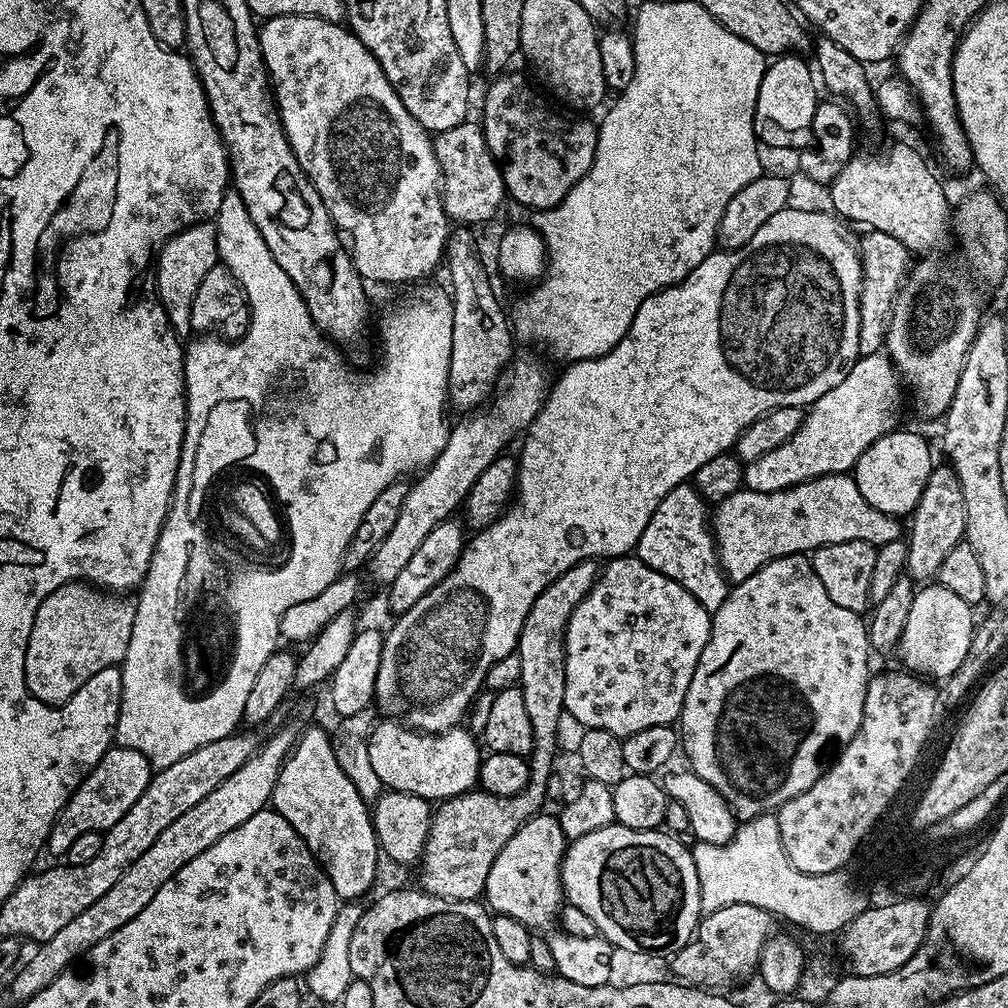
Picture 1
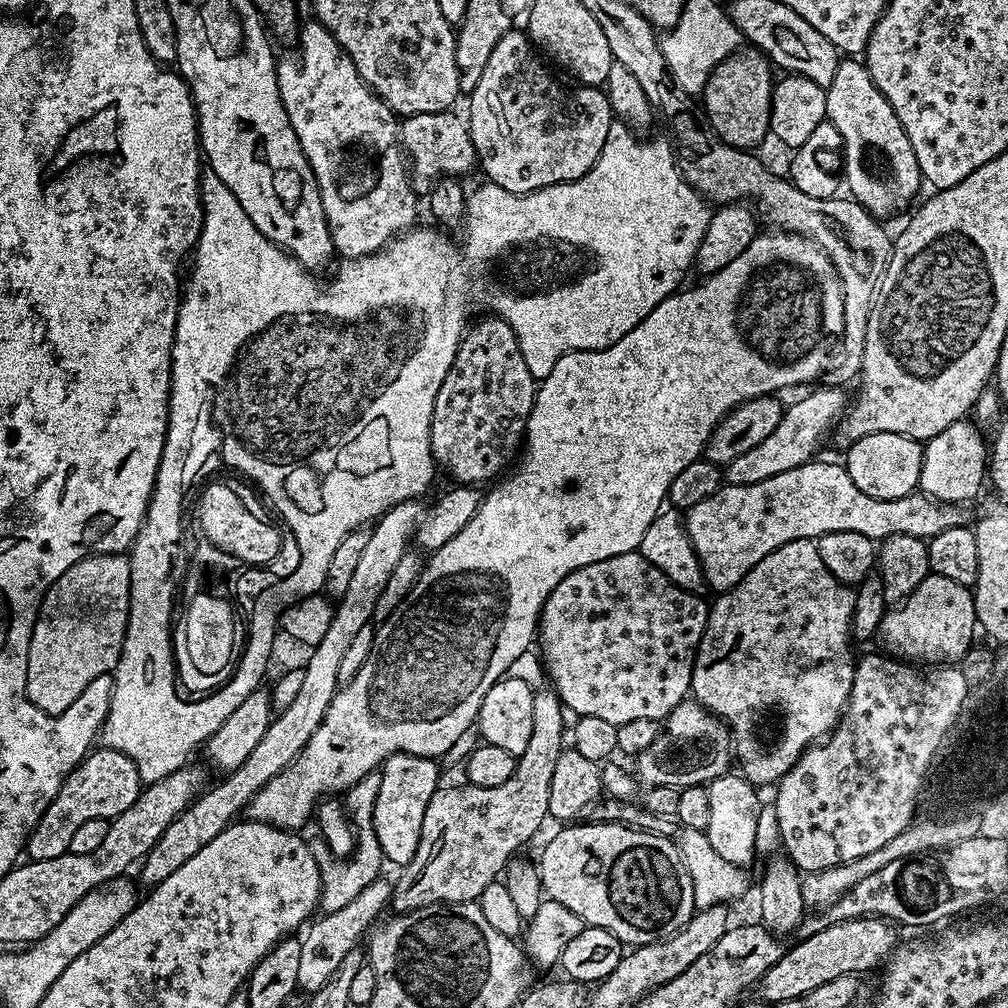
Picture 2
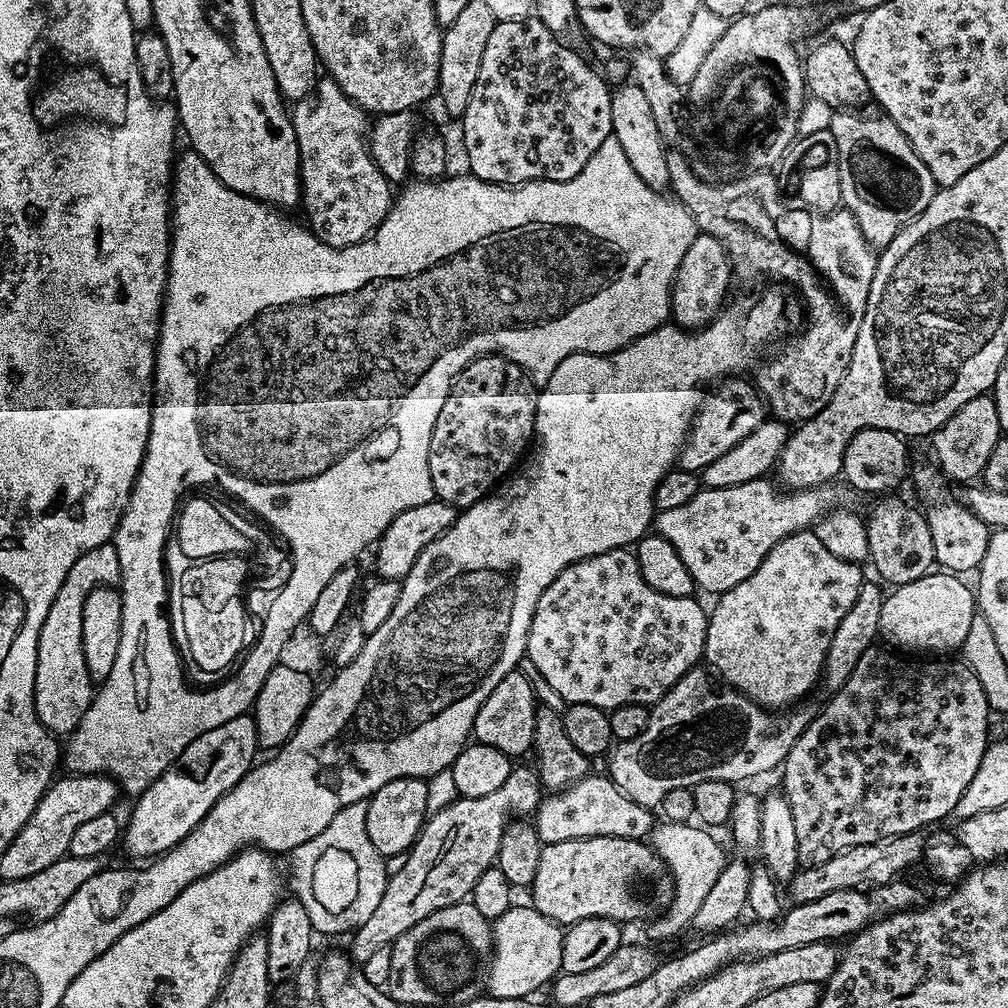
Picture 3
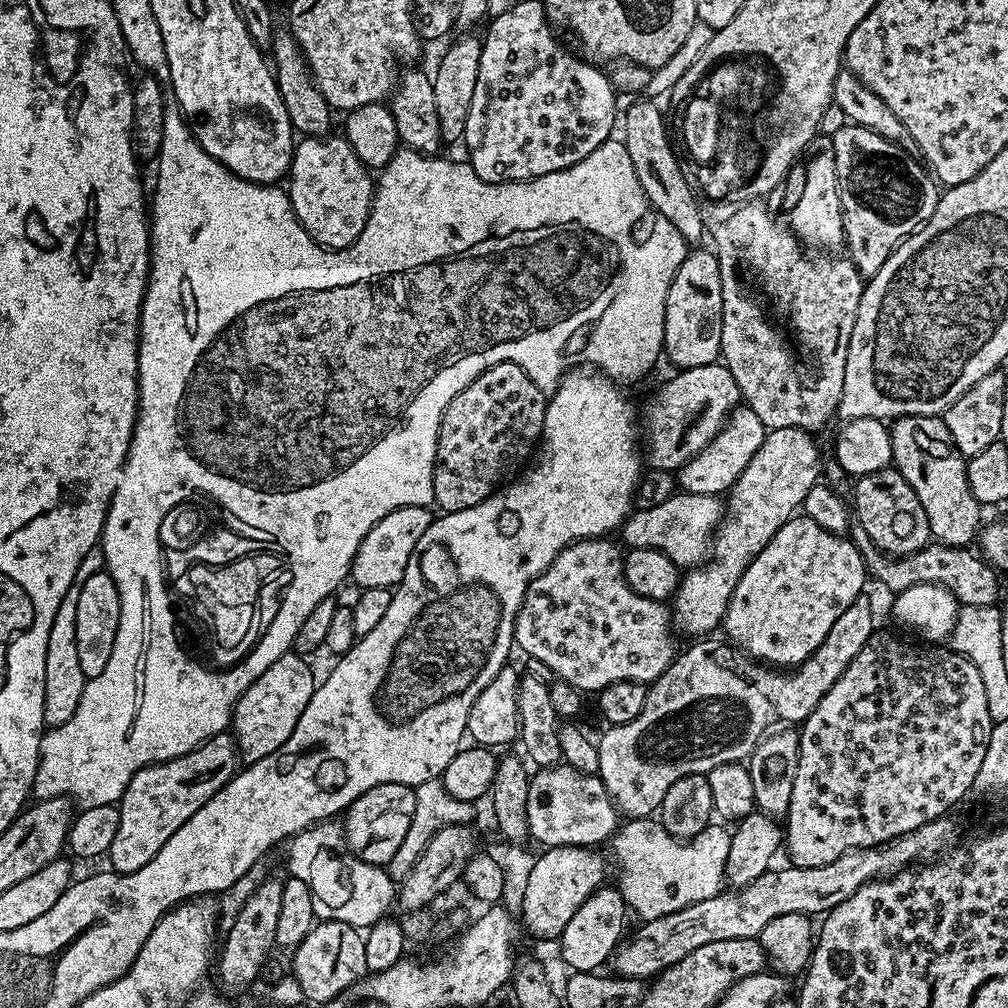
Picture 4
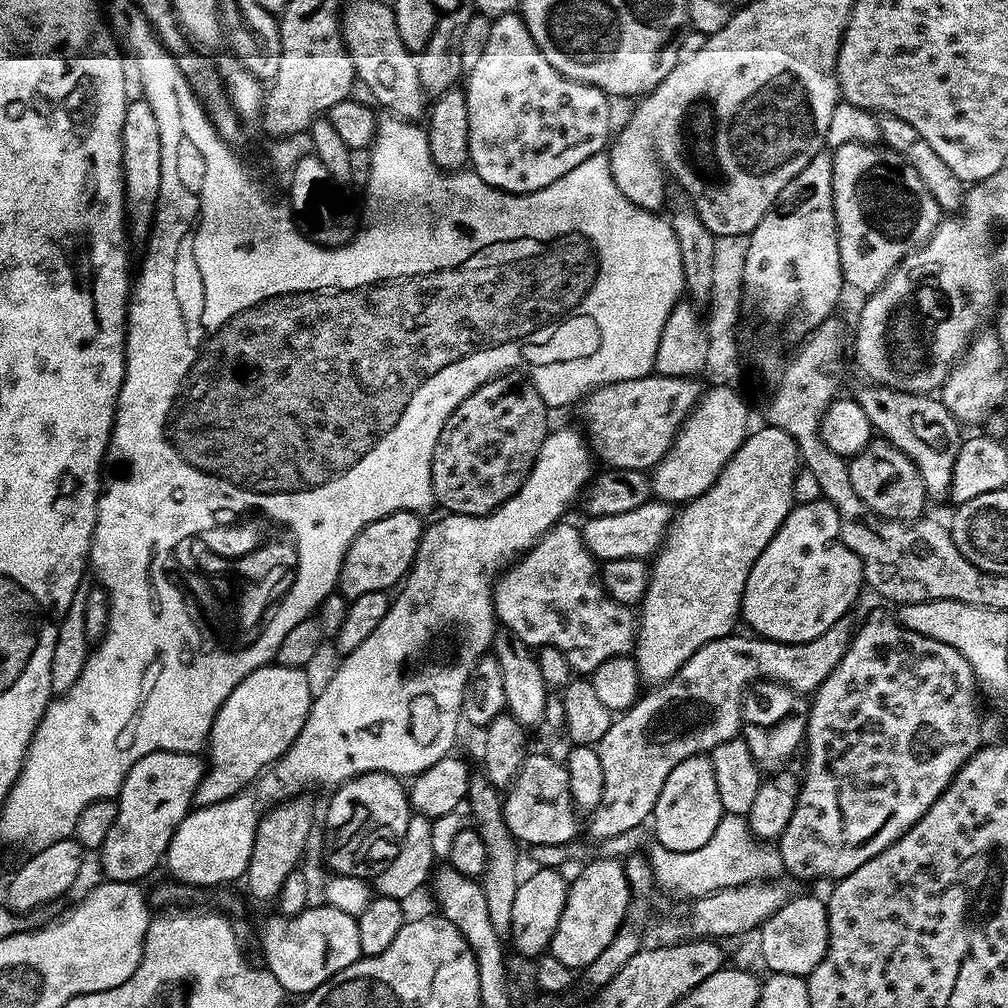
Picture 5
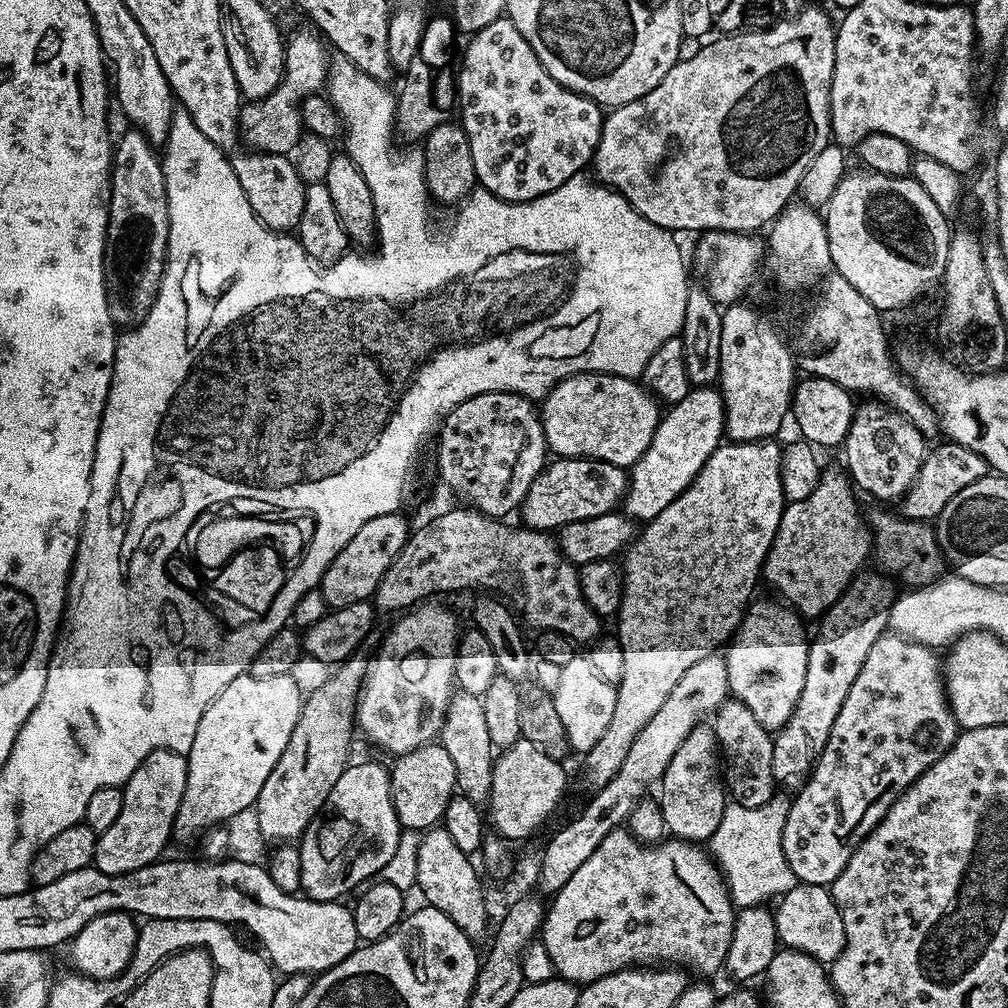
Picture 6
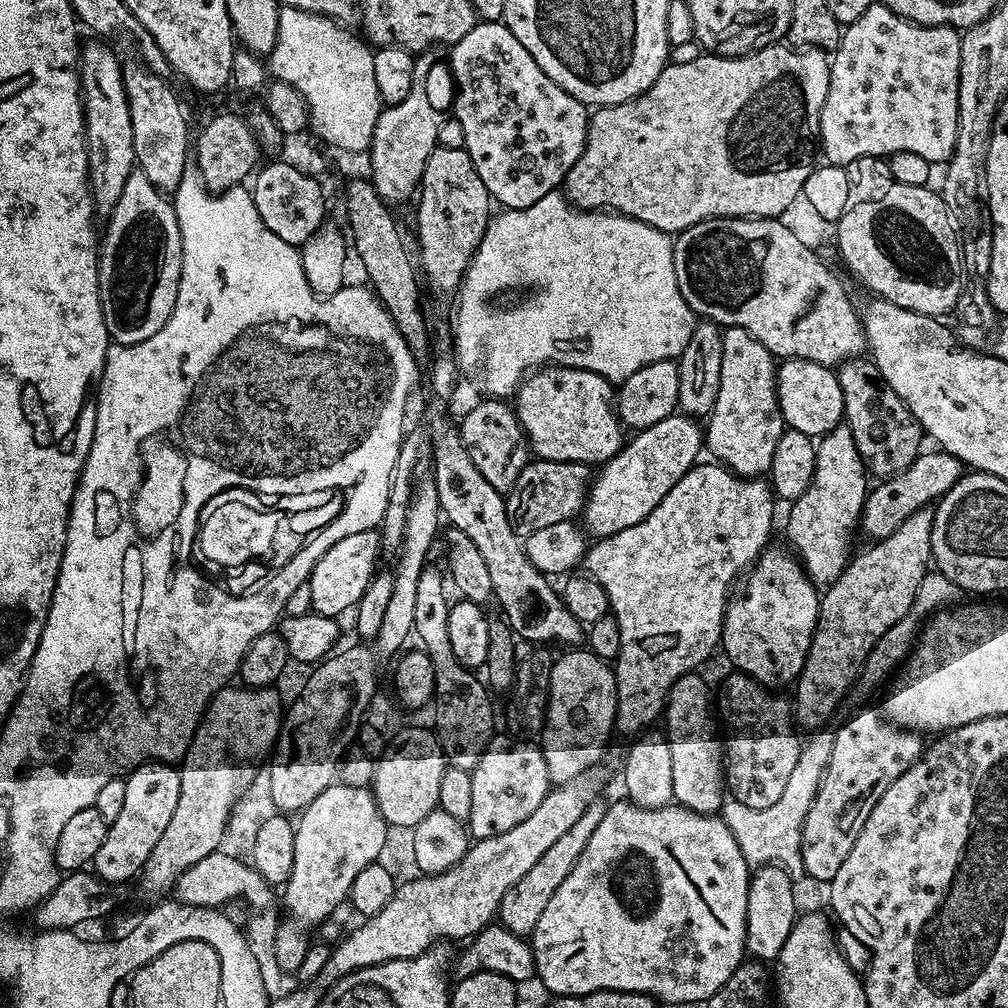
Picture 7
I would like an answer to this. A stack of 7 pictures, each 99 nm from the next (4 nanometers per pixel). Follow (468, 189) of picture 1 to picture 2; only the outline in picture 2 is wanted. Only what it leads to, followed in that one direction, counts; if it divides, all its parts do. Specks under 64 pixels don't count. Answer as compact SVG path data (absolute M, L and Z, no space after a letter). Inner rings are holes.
M449 110L403 117L400 124L400 142L410 161L410 176L413 181L435 182L446 176L460 178L463 177L463 172L477 167L468 121L463 115L455 116L454 113L455 111Z

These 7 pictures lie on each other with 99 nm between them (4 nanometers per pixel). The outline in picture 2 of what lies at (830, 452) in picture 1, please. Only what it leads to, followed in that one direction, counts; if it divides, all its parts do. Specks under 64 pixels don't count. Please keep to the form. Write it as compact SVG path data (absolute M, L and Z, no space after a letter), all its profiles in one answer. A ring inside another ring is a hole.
M821 386L817 392L804 396L801 400L790 403L784 409L782 422L778 422L778 430L770 434L754 450L746 450L742 458L734 458L726 466L726 480L730 484L753 484L766 478L774 478L774 474L782 474L782 470L794 470L808 463L817 455L816 447L824 440L824 435L833 431L834 425L846 411L843 387Z

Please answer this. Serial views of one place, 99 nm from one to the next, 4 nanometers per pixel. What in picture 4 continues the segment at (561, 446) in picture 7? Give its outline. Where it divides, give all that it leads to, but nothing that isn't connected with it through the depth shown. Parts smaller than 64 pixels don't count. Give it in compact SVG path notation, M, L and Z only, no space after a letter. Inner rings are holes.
M717 362L715 364L707 364L706 366L694 366L693 368L686 368L675 373L676 377L673 380L668 380L652 397L648 400L648 405L644 408L644 424L642 420L642 428L648 431L648 444L652 449L649 450L648 456L646 452L646 460L651 467L658 470L666 470L667 472L675 473L686 462L690 462L690 458L694 458L694 454L698 454L702 451L711 440L724 429L724 425L728 423L733 410L741 403L741 396L738 388L738 384L734 382L734 377L730 374L730 370L723 362Z

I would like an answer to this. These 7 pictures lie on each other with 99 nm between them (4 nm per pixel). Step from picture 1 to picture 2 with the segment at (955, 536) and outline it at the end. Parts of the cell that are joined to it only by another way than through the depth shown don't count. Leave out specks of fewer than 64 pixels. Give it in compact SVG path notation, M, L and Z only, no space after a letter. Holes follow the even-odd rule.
M965 418L946 426L946 430L942 430L942 434L938 434L926 441L923 445L924 461L920 471L919 491L932 495L942 502L956 504L972 502L972 499L979 494L980 487L986 484L986 469L990 464L990 448L986 440L984 444L984 436L975 426L977 427L971 419Z

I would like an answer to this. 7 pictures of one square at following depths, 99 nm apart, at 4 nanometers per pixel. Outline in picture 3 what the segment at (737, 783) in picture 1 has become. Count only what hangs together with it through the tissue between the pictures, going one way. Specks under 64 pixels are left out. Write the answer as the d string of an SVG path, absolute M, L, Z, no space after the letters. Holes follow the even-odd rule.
M805 530L790 534L782 542L778 542L778 546L774 546L774 550L770 550L770 554L766 554L766 558L762 558L758 570L754 570L754 574L750 574L750 578L746 578L746 582L738 582L738 586L734 586L729 592L719 593L717 600L720 601L717 602L716 609L711 609L708 617L708 629L706 630L706 642L704 643L703 655L707 667L723 683L731 684L743 696L749 696L761 708L784 710L789 706L795 705L797 702L803 701L800 699L815 684L817 687L818 681L821 679L824 671L824 659L830 650L830 642L834 638L834 630L838 630L838 622L842 622L842 618L846 618L850 606L854 606L854 602L858 598L860 587L866 582L866 576L864 576L862 569L863 567L860 564L852 564L849 560L834 558L834 554L830 554L830 550L826 550L826 546L822 546L822 542L818 542L815 531Z

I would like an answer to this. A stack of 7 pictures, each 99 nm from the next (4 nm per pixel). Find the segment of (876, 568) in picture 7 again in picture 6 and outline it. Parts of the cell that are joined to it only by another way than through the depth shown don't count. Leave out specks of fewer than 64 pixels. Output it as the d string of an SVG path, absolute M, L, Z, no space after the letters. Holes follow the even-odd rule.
M857 575L838 602L819 617L820 629L816 636L814 632L808 646L802 698L798 698L794 714L790 714L786 726L775 733L772 741L772 779L779 787L781 784L784 788L799 790L808 781L816 759L826 746L826 738L830 738L830 726L834 726L834 718L838 718L838 710L842 710L842 702L846 702L846 694L850 694L850 686L858 678L866 654L870 654L870 646L888 628L894 591L882 577L864 575Z

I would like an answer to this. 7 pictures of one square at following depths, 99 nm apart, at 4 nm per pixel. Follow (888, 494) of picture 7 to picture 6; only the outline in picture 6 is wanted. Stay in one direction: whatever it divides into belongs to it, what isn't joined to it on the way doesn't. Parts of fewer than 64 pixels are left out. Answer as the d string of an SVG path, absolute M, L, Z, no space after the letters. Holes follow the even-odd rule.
M943 443L925 455L916 481L908 487L907 494L899 501L899 515L907 520L935 521L936 517L942 514L946 502L950 502L950 498L954 498L958 490L966 490L970 482L978 482L983 476L989 475L988 463L978 454L974 454L974 450L961 444Z

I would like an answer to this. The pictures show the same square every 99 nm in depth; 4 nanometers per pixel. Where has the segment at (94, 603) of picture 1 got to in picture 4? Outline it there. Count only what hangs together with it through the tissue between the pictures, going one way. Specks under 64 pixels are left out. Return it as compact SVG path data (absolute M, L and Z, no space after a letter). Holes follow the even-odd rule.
M95 547L86 554L75 572L74 582L70 590L63 596L59 604L58 614L55 615L54 624L50 628L50 637L47 639L46 658L44 659L44 694L43 718L47 727L56 727L69 721L81 701L82 690L86 679L82 674L78 657L76 655L76 604L84 581L104 568L104 552L101 547Z

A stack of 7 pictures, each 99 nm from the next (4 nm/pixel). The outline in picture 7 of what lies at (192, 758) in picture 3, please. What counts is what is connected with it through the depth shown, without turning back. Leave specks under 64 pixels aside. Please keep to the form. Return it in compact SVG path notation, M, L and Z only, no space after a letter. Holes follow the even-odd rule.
M145 762L129 771L126 776L126 798L122 802L122 811L118 818L108 825L105 841L99 847L95 857L91 860L91 867L95 875L105 880L108 884L123 885L123 880L128 880L137 875L143 868L146 858L150 858L150 850L154 850L158 838L162 838L162 830L170 823L174 814L174 806L178 806L178 790L180 789L180 773L168 762Z

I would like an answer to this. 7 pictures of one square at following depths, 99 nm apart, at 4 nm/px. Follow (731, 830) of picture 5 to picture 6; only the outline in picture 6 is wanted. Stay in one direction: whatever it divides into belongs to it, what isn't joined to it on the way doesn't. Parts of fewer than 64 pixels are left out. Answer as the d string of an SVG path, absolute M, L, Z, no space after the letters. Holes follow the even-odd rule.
M780 794L773 795L767 804L757 808L725 803L722 822L718 822L718 830L714 830L710 841L710 855L724 877L728 896L737 909L763 905L771 896L782 897L798 883L782 850L782 830L786 826L788 806L789 801L783 800Z

